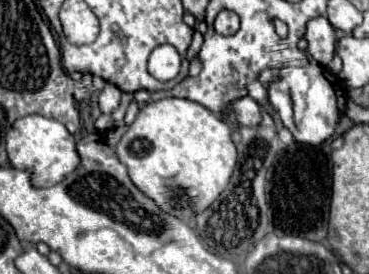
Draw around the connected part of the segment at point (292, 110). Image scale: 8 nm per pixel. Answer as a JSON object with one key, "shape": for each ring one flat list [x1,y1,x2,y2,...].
{"shape":[[309,61,303,67,281,67,279,71,281,79,269,85,271,105,299,143,321,145,335,133,339,119,345,113,345,93,341,85,337,85,327,69,319,67,315,61]]}

